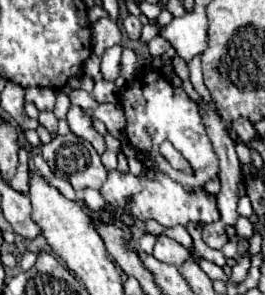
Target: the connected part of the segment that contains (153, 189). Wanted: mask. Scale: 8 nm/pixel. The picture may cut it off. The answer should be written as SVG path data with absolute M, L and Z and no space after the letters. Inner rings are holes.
M150 167L142 169L142 175L134 175L130 171L120 171L120 169L108 169L108 177L106 183L102 185L100 193L102 197L114 207L114 209L124 209L126 213L130 213L132 217L140 219L140 221L158 221L164 227L176 227L176 225L188 225L188 223L198 223L198 225L206 225L206 223L214 223L218 221L218 205L216 205L216 197L210 195L204 187L194 189L194 191L186 191L180 183L176 183L174 179L170 179L166 173L156 171L154 177L148 177Z

